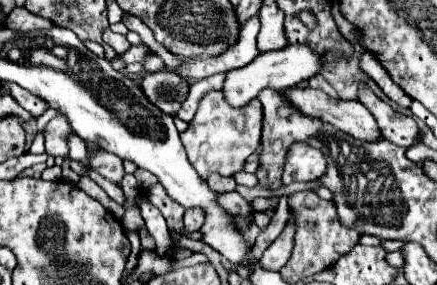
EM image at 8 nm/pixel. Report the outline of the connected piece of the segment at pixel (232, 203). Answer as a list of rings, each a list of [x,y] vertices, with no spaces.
[[[231,191],[231,193],[221,193],[221,205],[233,213],[233,215],[247,216],[254,212],[251,204],[247,202],[237,191]]]

